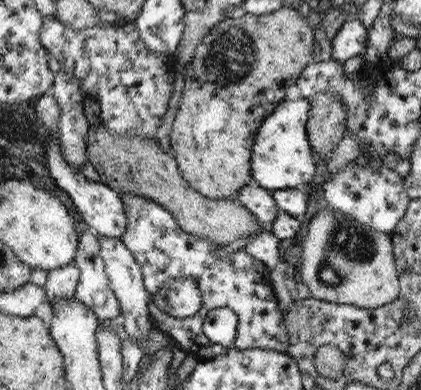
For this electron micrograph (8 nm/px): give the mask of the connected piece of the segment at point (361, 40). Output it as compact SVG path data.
M357 18L347 20L337 36L331 40L332 60L344 62L353 57L361 57L366 48L368 29Z

